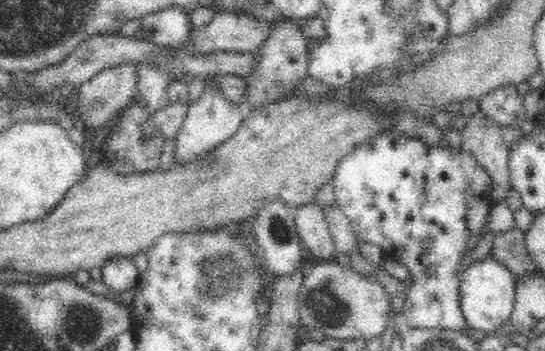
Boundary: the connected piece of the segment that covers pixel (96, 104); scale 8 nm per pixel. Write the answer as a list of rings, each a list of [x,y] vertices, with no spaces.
[[[122,64],[100,70],[100,74],[94,74],[90,80],[86,80],[80,88],[80,102],[78,102],[78,124],[84,122],[90,128],[98,128],[100,124],[106,124],[112,116],[118,116],[126,106],[130,106],[134,100],[138,100],[138,74],[136,64]]]

